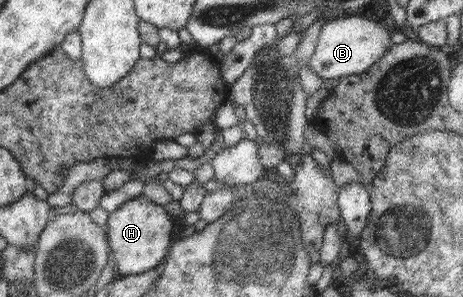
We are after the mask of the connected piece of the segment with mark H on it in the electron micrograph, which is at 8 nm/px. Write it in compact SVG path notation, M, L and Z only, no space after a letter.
M138 196L119 206L109 214L106 224L112 258L115 259L117 276L142 274L150 269L160 268L174 243L174 220L165 206Z

